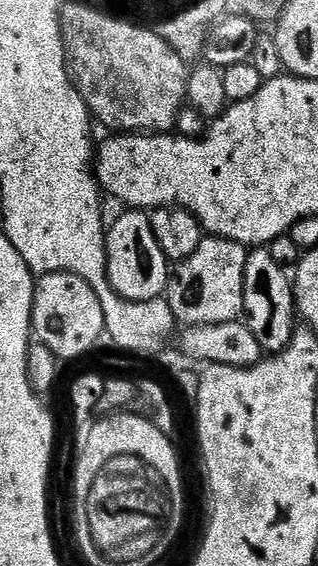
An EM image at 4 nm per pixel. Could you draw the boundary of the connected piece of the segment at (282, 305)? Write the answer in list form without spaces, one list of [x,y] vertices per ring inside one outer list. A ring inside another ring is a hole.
[[[254,247],[247,252],[242,312],[244,324],[250,328],[252,335],[256,335],[256,343],[260,343],[267,354],[283,353],[289,347],[296,326],[294,283],[291,274],[274,260],[269,248]]]

